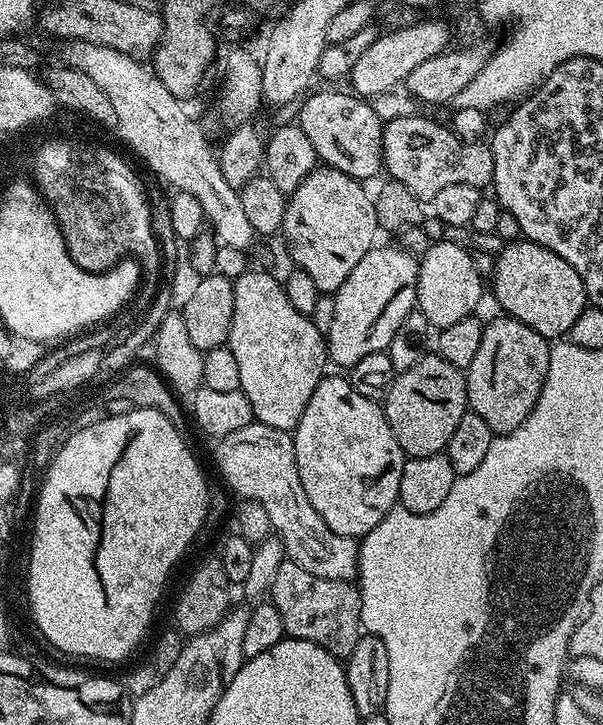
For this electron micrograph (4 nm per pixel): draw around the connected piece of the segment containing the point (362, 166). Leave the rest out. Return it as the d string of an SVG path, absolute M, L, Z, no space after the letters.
M348 90L314 92L303 101L305 104L300 108L298 125L310 138L319 159L327 167L342 170L342 174L353 176L361 182L368 182L371 176L381 175L384 166L385 122L380 120L371 103Z

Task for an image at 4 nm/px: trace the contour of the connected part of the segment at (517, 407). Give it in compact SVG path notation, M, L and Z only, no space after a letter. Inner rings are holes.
M507 314L497 315L497 320L488 320L484 325L482 343L478 346L478 355L466 370L468 381L468 407L477 412L490 426L493 434L514 431L526 422L526 418L534 410L538 398L542 394L542 386L546 382L546 374L550 366L550 342L542 334L530 330L522 322L518 322Z

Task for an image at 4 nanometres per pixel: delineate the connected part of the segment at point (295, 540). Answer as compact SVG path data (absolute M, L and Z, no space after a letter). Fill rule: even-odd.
M253 422L250 426L242 426L242 430L234 430L234 434L223 437L217 444L220 445L216 448L216 464L220 467L220 472L224 475L225 482L237 492L237 497L245 500L257 500L262 506L262 510L266 510L266 514L270 514L272 531L275 535L279 536L281 542L284 543L287 559L293 560L298 566L302 566L302 570L310 570L310 574L314 574L318 578L326 578L327 580L347 580L349 582L357 579L358 569L360 567L360 546L357 537L334 534L334 530L330 530L330 526L326 526L326 522L322 522L322 517L318 515L318 510L314 510L314 506L310 506L310 498L306 498L306 490L302 490L302 478L298 478L296 441L292 432L283 432L274 426L266 426L265 424L257 424Z

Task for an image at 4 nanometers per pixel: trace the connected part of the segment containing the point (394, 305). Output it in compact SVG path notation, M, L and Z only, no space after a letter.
M374 246L369 250L362 262L350 270L350 278L346 278L334 293L334 322L326 335L326 343L329 361L344 368L340 370L351 370L366 358L366 354L385 351L398 326L402 326L402 318L416 308L420 273L417 257L400 246L380 247Z

